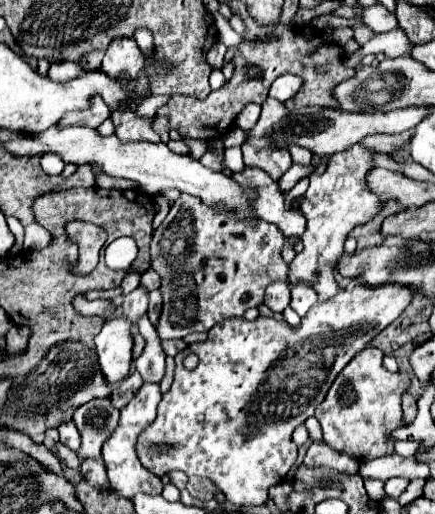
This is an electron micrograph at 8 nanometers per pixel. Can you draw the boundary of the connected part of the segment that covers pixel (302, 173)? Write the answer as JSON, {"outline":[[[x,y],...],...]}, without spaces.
{"outline":[[[291,165],[291,169],[279,179],[279,189],[283,189],[281,193],[287,193],[301,177],[307,177],[313,173],[313,165],[307,165],[307,167],[301,167],[301,165]]]}

